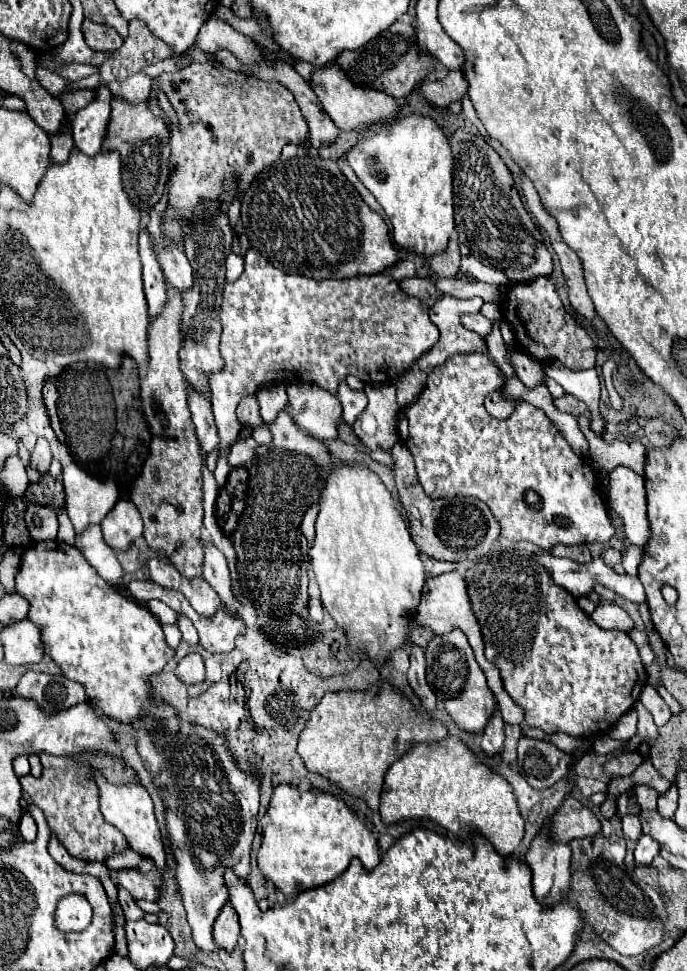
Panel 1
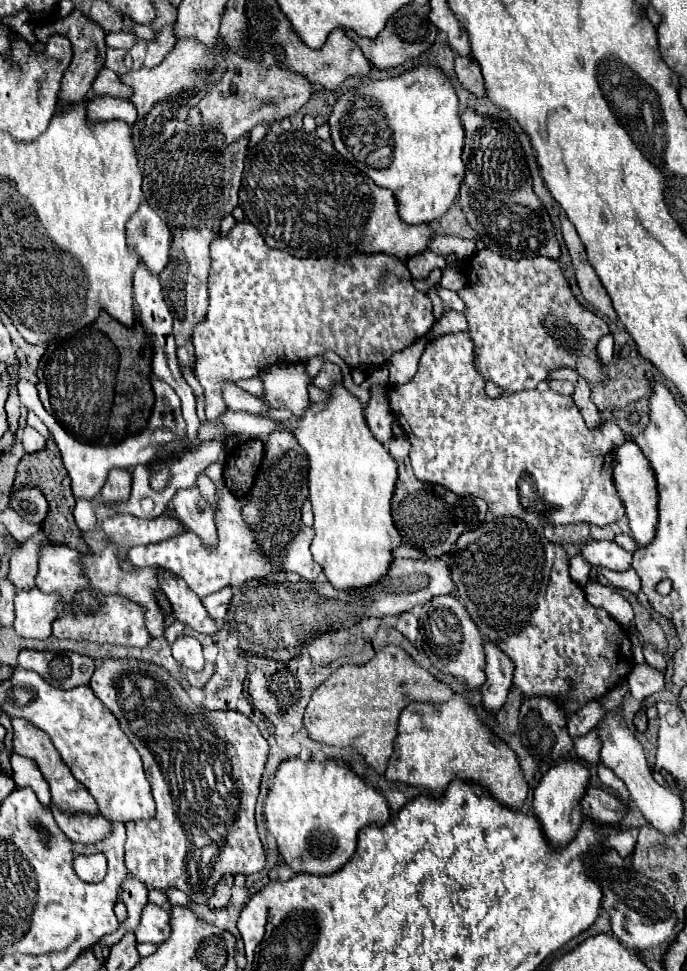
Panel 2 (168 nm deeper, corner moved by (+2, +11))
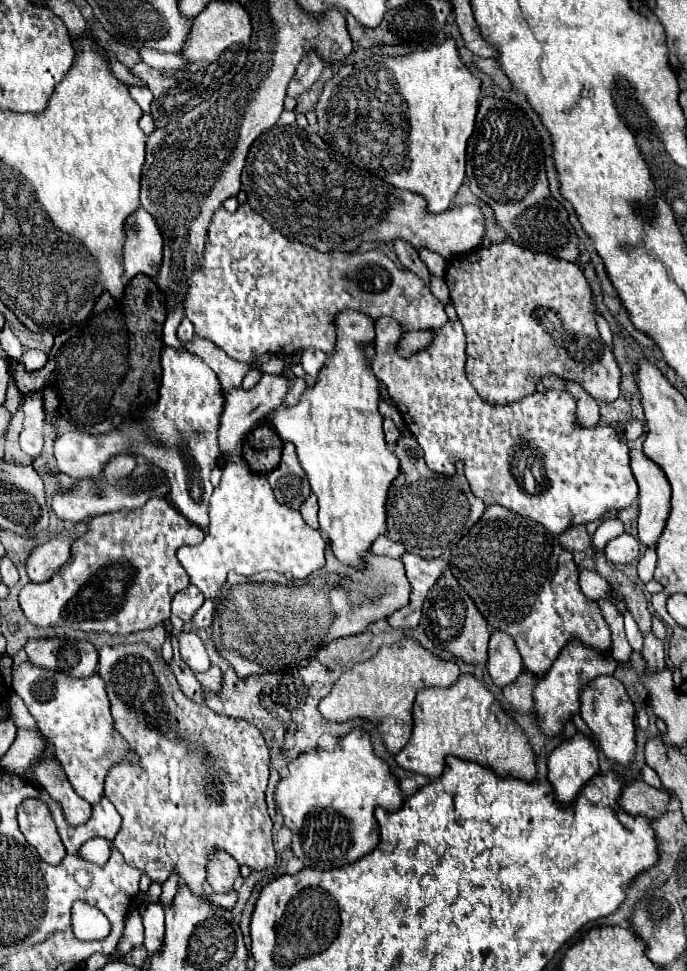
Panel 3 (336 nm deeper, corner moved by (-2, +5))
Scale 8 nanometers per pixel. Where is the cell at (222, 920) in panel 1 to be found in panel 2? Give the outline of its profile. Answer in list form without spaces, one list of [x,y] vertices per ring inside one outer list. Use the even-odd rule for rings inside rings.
[[[222,876],[220,878],[220,882],[216,884],[216,888],[214,888],[214,894],[212,894],[212,898],[208,900],[208,906],[212,908],[212,910],[216,910],[216,908],[224,908],[224,906],[228,906],[228,902],[230,902],[230,890],[232,890],[232,882],[234,882],[234,876]]]

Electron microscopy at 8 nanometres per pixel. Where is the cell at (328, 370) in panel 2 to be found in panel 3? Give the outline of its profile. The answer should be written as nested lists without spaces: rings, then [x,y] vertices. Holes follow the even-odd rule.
[[[306,350],[302,354],[302,368],[306,370],[306,374],[318,378],[320,376],[320,370],[326,366],[326,354],[324,352],[312,352],[312,350]]]

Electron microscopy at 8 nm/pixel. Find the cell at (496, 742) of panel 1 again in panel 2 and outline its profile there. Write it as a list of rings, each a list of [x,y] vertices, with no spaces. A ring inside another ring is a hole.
[[[484,640],[484,652],[486,652],[486,670],[484,670],[486,682],[480,688],[482,706],[488,712],[498,712],[502,708],[508,692],[510,692],[514,664],[490,640]]]

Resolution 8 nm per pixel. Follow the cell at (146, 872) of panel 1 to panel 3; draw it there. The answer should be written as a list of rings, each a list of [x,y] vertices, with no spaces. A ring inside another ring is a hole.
[[[146,644],[104,646],[100,650],[98,674],[106,684],[116,730],[140,756],[140,766],[120,764],[112,768],[104,786],[106,798],[122,816],[122,828],[112,844],[120,850],[126,864],[148,874],[152,884],[164,884],[172,874],[178,874],[180,884],[186,884],[190,892],[200,896],[204,894],[208,860],[220,850],[250,870],[274,866],[272,820],[264,802],[270,754],[260,730],[246,720],[214,714],[204,704],[190,700],[180,690],[168,664]]]

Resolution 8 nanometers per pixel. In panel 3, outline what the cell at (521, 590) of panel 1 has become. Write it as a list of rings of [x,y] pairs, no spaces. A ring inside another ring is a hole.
[[[496,504],[488,506],[480,522],[476,522],[476,526],[472,526],[472,530],[468,530],[468,534],[452,548],[450,568],[460,586],[480,610],[480,614],[486,618],[490,628],[508,634],[516,642],[516,648],[524,660],[524,670],[528,670],[530,674],[538,678],[548,674],[560,652],[576,638],[578,642],[600,654],[610,652],[610,628],[598,604],[582,594],[578,584],[580,572],[574,564],[572,554],[560,548],[556,536],[538,522],[512,514],[510,510],[504,510]]]

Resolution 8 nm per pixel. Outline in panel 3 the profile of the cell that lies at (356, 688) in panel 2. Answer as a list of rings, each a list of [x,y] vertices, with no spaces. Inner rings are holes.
[[[400,640],[392,646],[380,648],[380,652],[346,670],[338,682],[332,686],[330,694],[318,704],[320,716],[332,724],[344,724],[350,720],[366,720],[382,736],[382,742],[390,756],[396,756],[410,738],[412,730],[412,704],[420,690],[438,686],[450,688],[458,680],[458,666],[452,662],[442,662],[422,648],[416,640]]]

